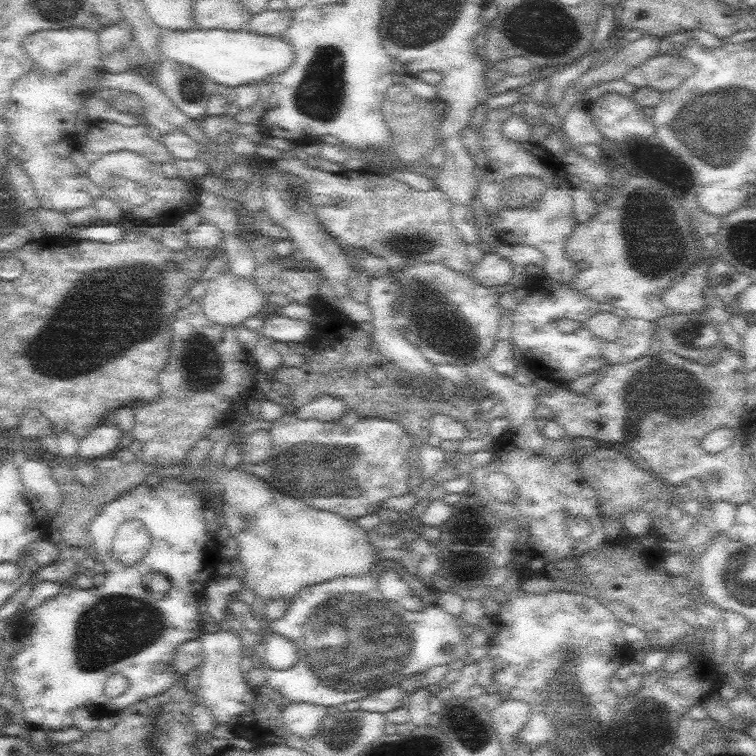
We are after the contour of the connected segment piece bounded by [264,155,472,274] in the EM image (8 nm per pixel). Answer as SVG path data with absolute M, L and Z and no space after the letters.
M303 155L294 159L274 160L264 165L274 165L279 172L290 172L304 178L310 189L310 199L316 205L316 215L335 240L340 241L343 246L362 248L365 252L382 256L388 262L389 272L398 273L398 270L402 270L410 262L440 262L456 272L472 273L472 264L467 257L467 245L451 217L451 200L442 189L432 188L420 192L406 182L394 180L392 176L378 176L366 169L346 170L338 174L324 172L320 168L309 168Z

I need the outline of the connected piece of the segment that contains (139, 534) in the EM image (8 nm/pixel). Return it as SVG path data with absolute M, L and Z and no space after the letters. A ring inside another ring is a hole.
M139 519L120 524L112 540L112 557L124 566L136 565L148 553L151 534Z

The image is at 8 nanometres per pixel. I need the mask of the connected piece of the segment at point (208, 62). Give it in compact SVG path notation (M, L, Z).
M266 9L252 16L248 25L241 30L221 29L201 30L199 28L180 31L162 31L160 39L160 57L166 56L174 62L186 64L228 88L238 88L245 84L268 84L272 75L284 72L294 59L294 46L281 40L281 35L291 24L292 10Z

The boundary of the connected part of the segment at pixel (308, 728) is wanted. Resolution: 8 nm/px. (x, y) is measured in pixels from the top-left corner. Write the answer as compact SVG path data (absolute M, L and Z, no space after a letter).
M288 702L283 709L283 721L294 734L298 734L304 740L310 740L318 734L316 730L322 728L326 712L328 708L322 705L310 704L310 702L298 702L298 704Z

